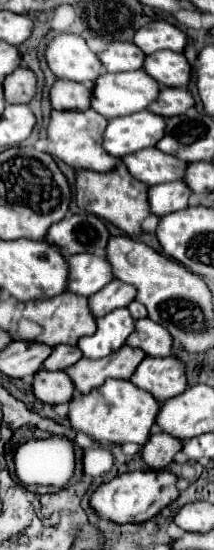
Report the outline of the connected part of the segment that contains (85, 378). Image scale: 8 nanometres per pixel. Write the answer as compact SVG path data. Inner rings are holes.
M124 347L120 351L114 351L114 355L102 359L84 357L78 363L74 363L74 367L68 367L66 373L72 377L78 393L90 393L110 377L130 379L144 357L146 357L144 351L134 347Z

